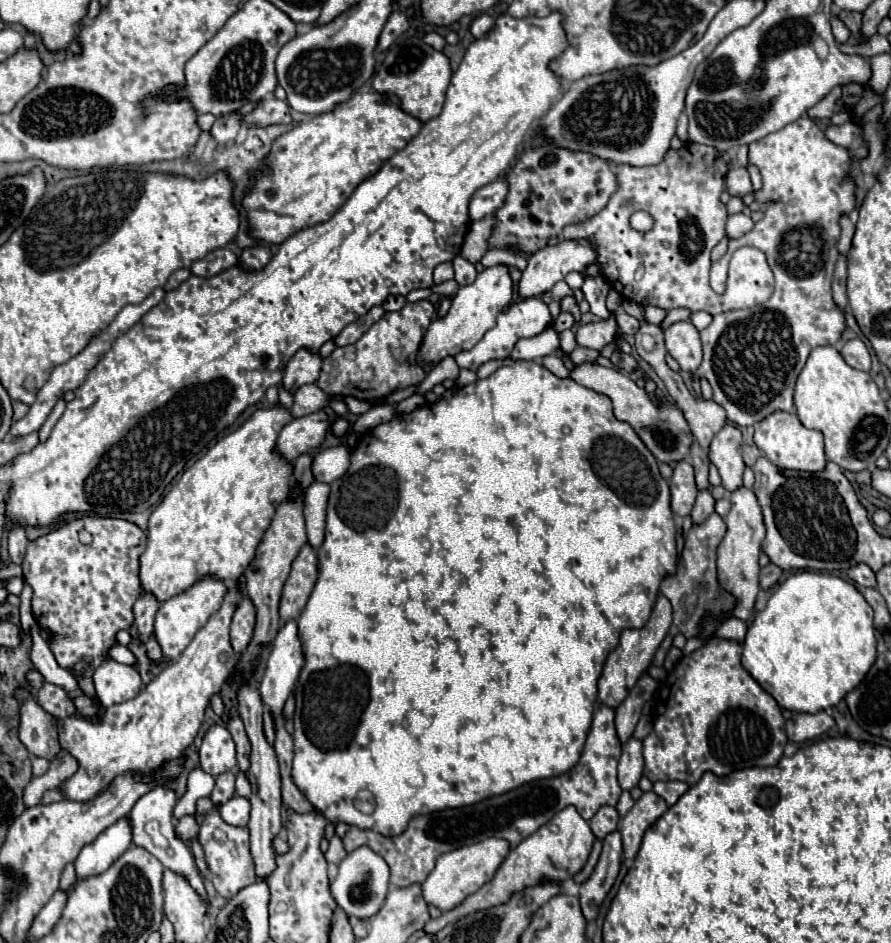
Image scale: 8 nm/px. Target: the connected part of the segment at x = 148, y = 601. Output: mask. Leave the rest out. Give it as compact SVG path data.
M142 593L140 599L134 603L134 617L136 617L136 627L140 633L140 639L146 641L148 633L154 629L154 615L160 609L160 601L152 593Z

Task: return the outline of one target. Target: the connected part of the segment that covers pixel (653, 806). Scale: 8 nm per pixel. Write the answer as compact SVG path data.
M654 791L642 793L642 797L634 803L634 807L628 811L628 815L620 821L620 833L622 833L622 845L624 845L624 857L634 859L644 831L668 811L668 805L662 797L658 797Z

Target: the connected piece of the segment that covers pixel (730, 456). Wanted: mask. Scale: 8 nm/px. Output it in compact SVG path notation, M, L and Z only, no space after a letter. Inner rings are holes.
M726 423L712 439L710 461L718 467L722 485L728 491L736 491L742 485L742 433L736 425Z

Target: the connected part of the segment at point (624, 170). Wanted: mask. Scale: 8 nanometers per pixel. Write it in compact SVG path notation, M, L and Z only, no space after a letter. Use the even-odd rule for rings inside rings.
M690 143L682 149L674 151L670 149L666 159L660 165L652 167L640 167L632 169L630 165L616 165L614 175L618 179L616 191L610 195L608 205L596 213L594 217L572 223L564 227L564 239L580 239L588 237L598 245L598 265L602 267L602 275L608 279L612 289L616 289L626 301L634 301L642 307L654 305L662 309L676 309L676 307L688 307L690 311L706 311L710 315L724 313L730 309L744 309L744 307L756 307L770 299L774 291L774 275L768 267L768 261L764 253L760 253L754 247L740 247L736 251L736 267L730 269L728 277L728 291L724 295L718 295L708 285L708 271L710 271L710 251L712 247L724 237L724 221L728 219L726 207L720 201L720 193L724 187L724 175L728 173L730 157L728 153L720 153L706 145ZM632 209L648 211L654 219L654 227L650 231L636 231L630 227L630 215ZM640 247L646 247L646 255L640 257ZM644 263L644 275L638 277L638 267Z

